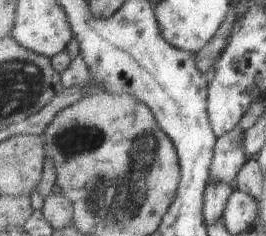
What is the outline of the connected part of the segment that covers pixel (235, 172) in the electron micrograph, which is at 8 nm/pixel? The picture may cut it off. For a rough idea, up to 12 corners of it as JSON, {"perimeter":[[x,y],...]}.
{"perimeter":[[238,126],[218,139],[211,180],[234,182],[249,159]]}

